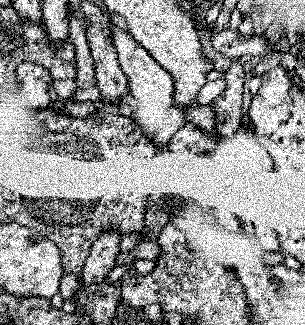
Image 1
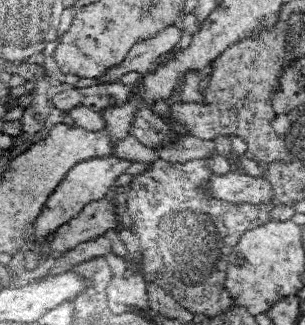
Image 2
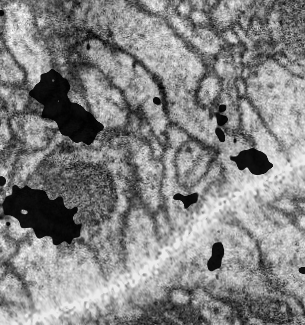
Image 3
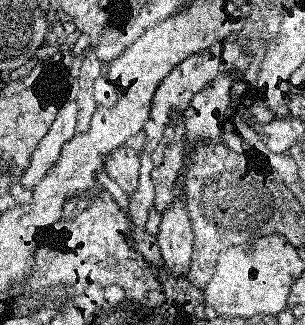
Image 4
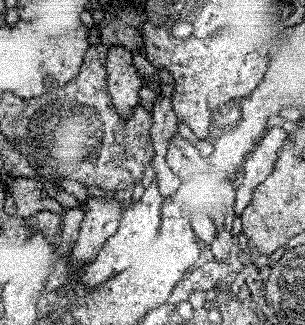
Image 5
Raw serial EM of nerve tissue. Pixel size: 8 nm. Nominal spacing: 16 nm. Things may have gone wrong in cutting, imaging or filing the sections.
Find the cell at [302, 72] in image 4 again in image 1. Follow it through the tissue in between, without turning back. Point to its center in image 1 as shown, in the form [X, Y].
[26, 8]

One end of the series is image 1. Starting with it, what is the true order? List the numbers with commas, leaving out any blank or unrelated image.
1, 2, 5, 3, 4

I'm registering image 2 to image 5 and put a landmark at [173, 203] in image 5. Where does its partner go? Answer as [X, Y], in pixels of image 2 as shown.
[110, 145]

